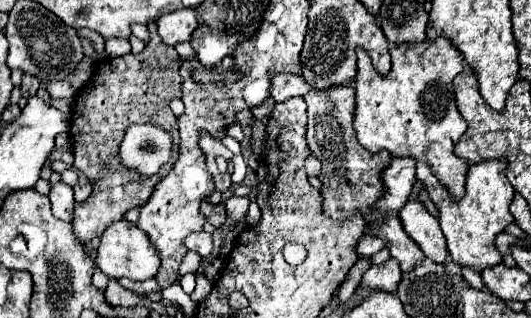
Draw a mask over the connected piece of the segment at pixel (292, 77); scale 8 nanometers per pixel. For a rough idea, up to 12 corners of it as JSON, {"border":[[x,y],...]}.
{"border":[[300,74],[274,76],[270,96],[284,102],[304,96],[310,86]]}

